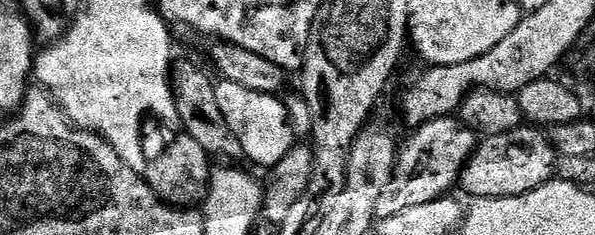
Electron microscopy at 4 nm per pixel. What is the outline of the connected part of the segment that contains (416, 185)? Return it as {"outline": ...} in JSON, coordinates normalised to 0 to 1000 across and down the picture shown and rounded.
{"outline":[[[763,494],[734,498],[703,536],[692,566],[697,570],[686,591],[684,621],[669,638],[657,774],[647,796],[647,813],[640,813],[640,847],[634,847],[632,928],[667,915],[687,881],[703,881],[708,864],[753,834],[763,787],[766,800],[787,677],[802,630],[798,553]]]}

